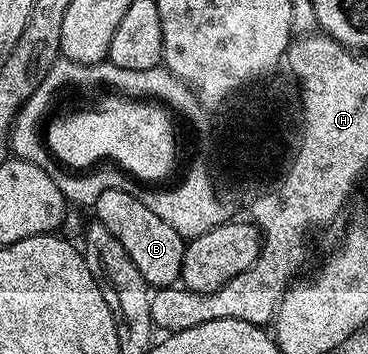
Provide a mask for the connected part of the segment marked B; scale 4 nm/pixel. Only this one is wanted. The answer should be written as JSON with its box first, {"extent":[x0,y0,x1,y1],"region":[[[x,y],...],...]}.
{"extent":[95,190,186,287],"region":[[[105,190],[103,196],[97,198],[95,209],[96,221],[102,222],[107,232],[111,232],[111,236],[115,236],[119,244],[123,244],[127,256],[131,256],[135,268],[139,268],[143,280],[148,282],[150,287],[172,286],[180,279],[186,239],[182,238],[179,232],[175,232],[171,224],[159,220],[159,216],[155,216],[155,212],[147,208],[147,204],[135,200],[135,196],[127,192]]]}

